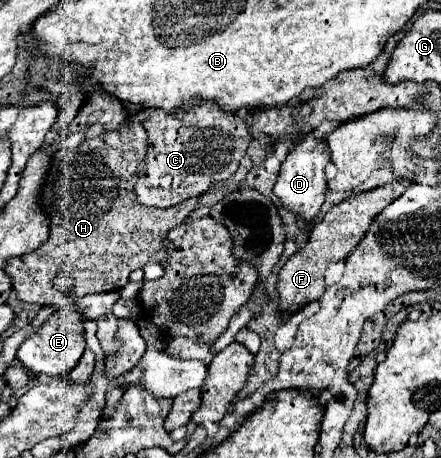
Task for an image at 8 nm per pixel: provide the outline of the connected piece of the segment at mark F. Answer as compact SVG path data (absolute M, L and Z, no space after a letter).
M395 180L387 186L379 186L373 190L367 190L355 198L347 198L341 204L333 206L319 224L313 226L309 234L309 242L303 250L295 252L287 264L279 270L277 280L277 292L279 292L279 310L281 312L297 312L309 302L315 302L323 296L325 284L323 276L329 264L339 262L341 258L347 258L353 248L363 240L365 232L369 230L375 214L379 214L387 204L391 204L395 198L399 198L409 186L409 180Z

